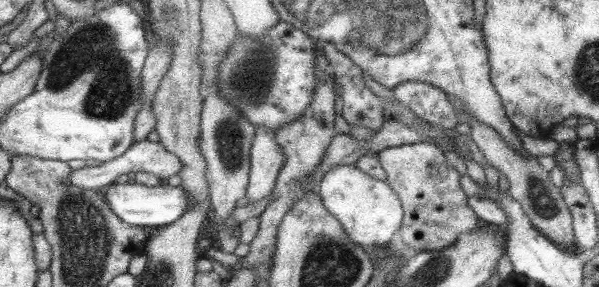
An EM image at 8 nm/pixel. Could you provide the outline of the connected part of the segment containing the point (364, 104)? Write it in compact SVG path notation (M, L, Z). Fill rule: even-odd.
M325 41L325 43L320 43L318 46L320 53L325 54L325 57L329 60L330 68L335 74L336 83L341 85L341 89L343 89L344 106L341 113L345 121L350 125L360 125L378 132L385 122L384 103L363 81L364 71L361 71L361 67L357 67L349 59L350 57L345 55L333 41Z

